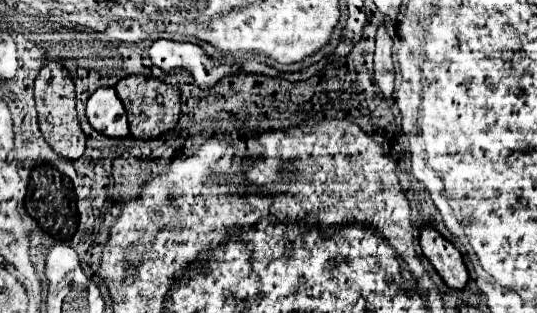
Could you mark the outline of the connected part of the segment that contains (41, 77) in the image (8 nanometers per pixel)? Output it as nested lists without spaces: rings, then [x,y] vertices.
[[[49,63],[43,67],[35,79],[35,107],[37,107],[37,119],[43,139],[49,143],[49,147],[63,159],[75,161],[85,151],[85,135],[79,127],[77,113],[75,113],[75,95],[73,95],[73,79],[63,69],[61,63]]]

